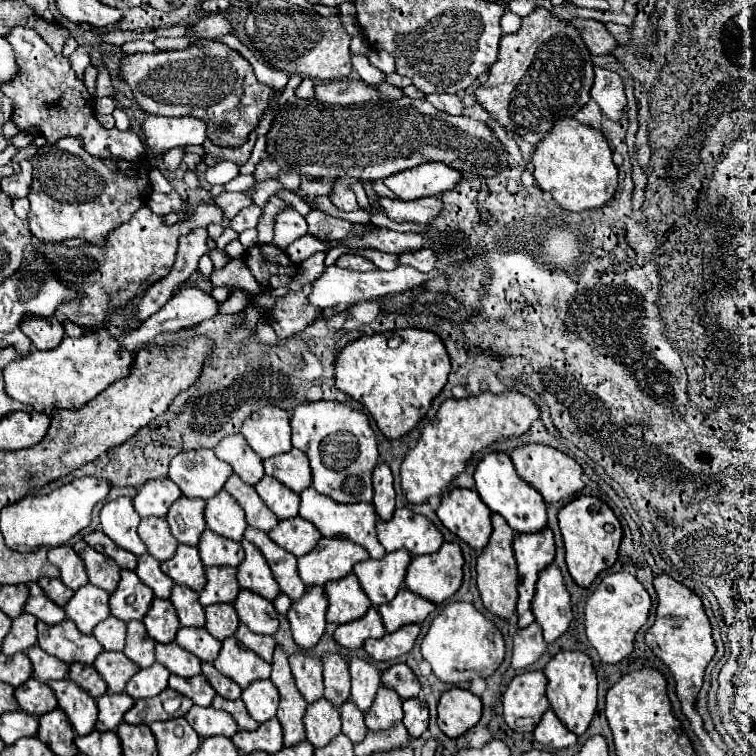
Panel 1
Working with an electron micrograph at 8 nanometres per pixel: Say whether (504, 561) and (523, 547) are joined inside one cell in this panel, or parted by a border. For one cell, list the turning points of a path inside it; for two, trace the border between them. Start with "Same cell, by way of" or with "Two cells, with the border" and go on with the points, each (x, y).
Two cells, with the border (516, 534), (513, 541), (513, 549), (514, 556), (517, 562), (518, 571), (519, 598), (517, 603), (517, 613)

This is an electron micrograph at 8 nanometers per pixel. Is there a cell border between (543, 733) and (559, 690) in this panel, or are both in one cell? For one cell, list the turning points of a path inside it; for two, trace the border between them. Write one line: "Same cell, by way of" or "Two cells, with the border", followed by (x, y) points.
Two cells, with the border (550, 709), (554, 711), (560, 722), (578, 737)

